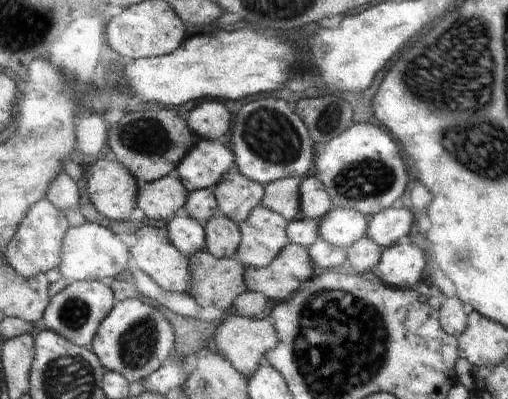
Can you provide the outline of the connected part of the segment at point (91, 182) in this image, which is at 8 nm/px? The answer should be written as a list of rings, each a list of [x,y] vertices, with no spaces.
[[[99,159],[85,168],[82,187],[99,214],[126,221],[137,207],[140,183],[118,160]]]

